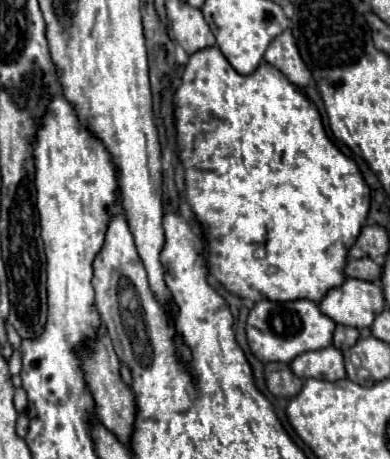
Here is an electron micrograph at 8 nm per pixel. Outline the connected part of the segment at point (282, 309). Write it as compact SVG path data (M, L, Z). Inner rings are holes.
M293 300L293 302L257 302L247 318L247 342L251 352L261 362L291 362L301 352L327 348L331 346L333 320L321 314L317 304L311 300Z

